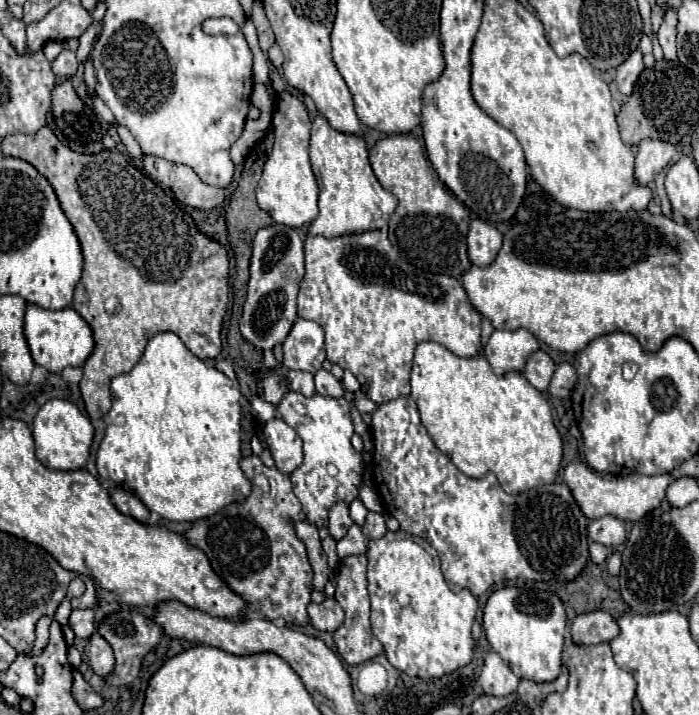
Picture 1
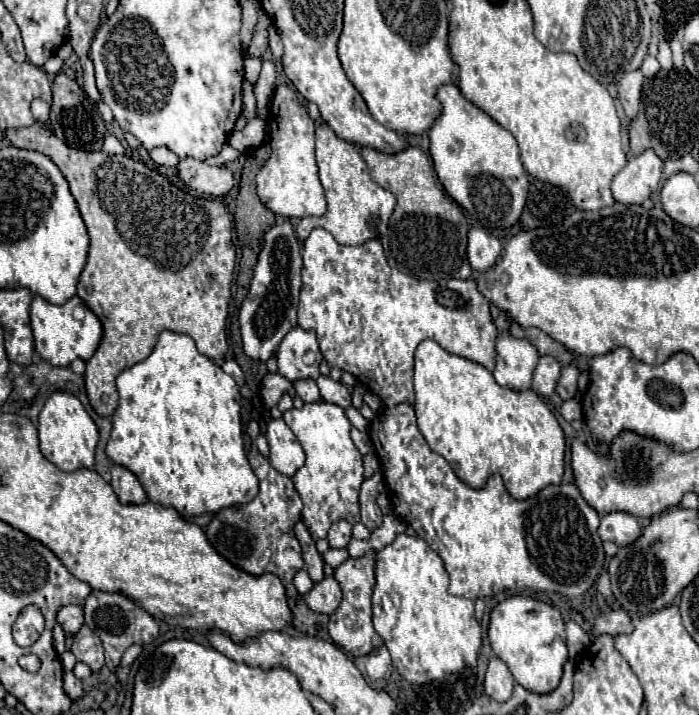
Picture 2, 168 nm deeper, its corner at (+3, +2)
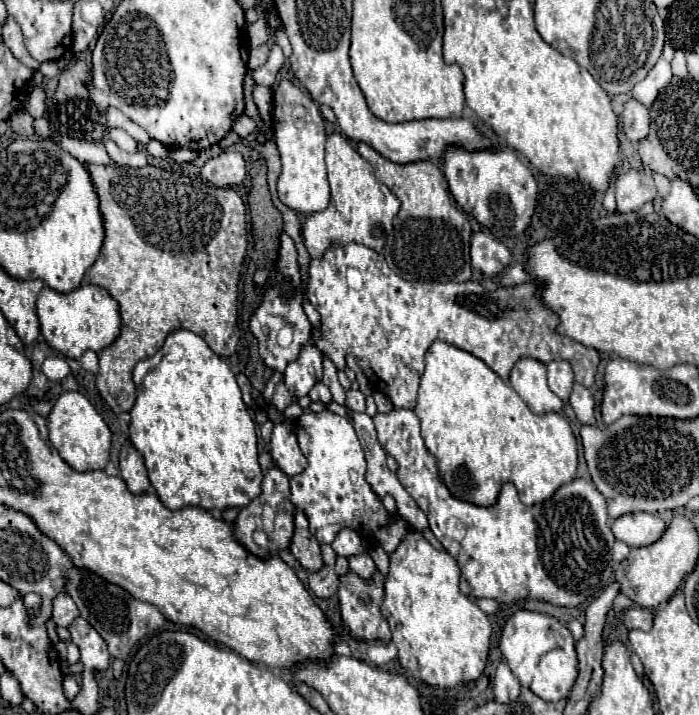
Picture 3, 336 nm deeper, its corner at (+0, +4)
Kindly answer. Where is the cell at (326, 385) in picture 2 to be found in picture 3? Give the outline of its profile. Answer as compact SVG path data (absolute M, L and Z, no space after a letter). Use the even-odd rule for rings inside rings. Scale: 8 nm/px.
M349 390L347 392L347 406L355 412L365 412L365 396L359 390Z

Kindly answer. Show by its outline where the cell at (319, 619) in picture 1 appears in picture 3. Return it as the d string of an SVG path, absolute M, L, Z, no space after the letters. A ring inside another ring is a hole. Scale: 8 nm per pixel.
M323 566L321 570L313 572L309 576L309 588L319 596L319 598L331 598L337 594L339 586L339 576L331 566Z

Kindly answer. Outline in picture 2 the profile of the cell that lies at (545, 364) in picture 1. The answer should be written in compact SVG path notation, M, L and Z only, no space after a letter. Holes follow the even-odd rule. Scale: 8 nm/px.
M542 356L534 370L534 376L532 376L532 390L538 396L554 394L554 388L556 388L558 376L560 376L560 368L562 366L558 364L558 360L554 360L552 356Z

